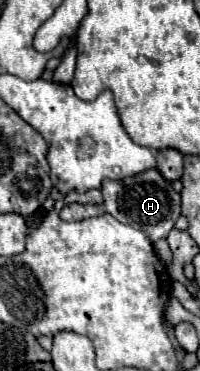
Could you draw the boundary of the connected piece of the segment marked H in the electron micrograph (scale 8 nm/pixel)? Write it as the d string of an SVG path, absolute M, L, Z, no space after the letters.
M155 168L123 180L105 180L101 192L105 198L105 210L119 222L143 230L151 242L167 238L181 214L181 196Z

